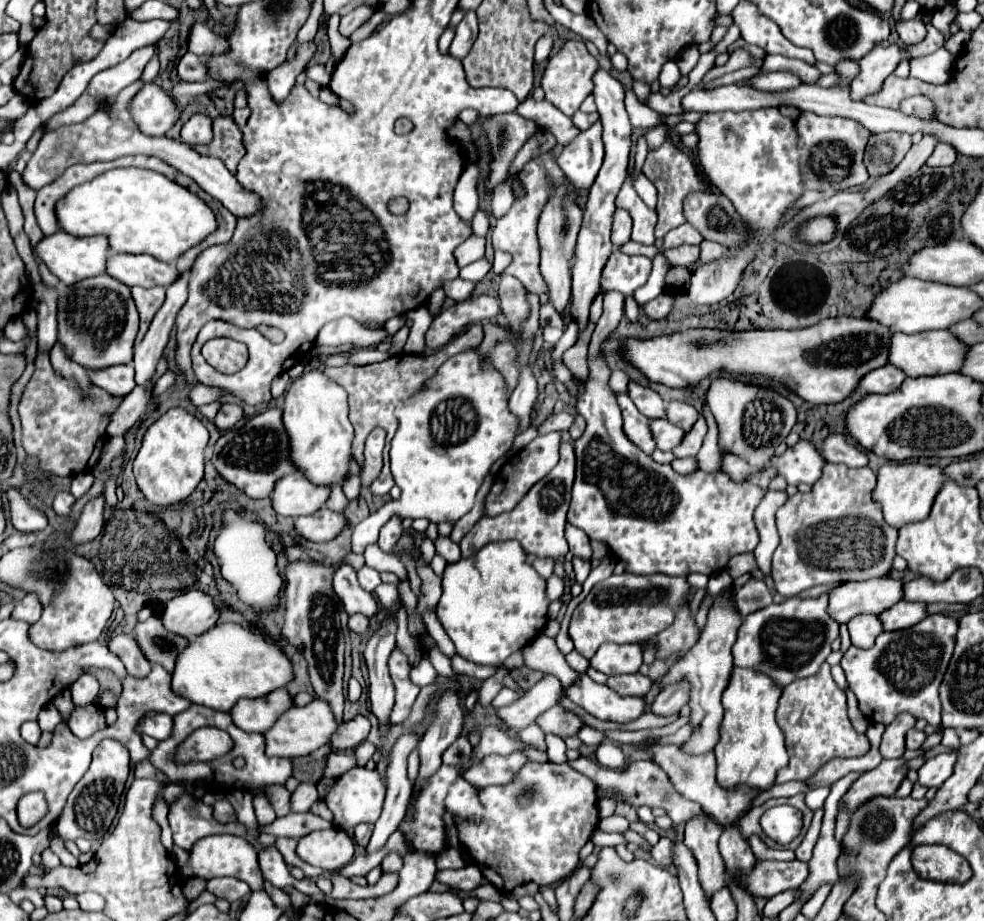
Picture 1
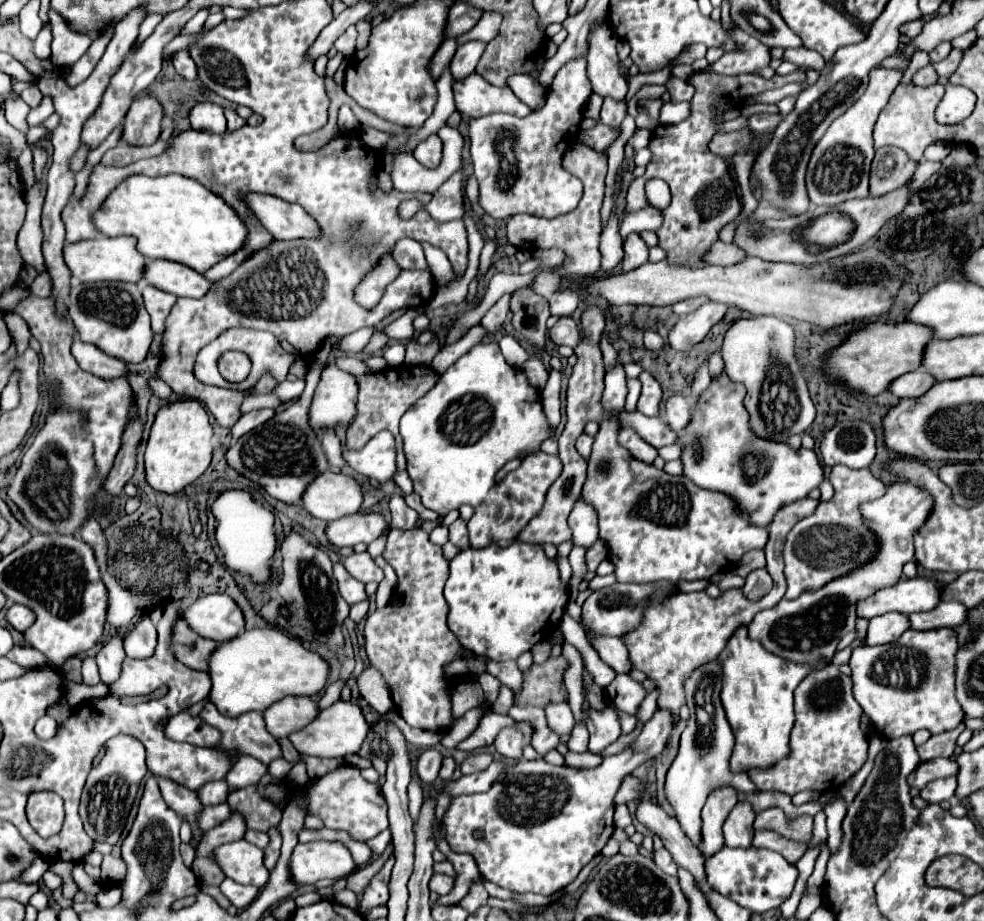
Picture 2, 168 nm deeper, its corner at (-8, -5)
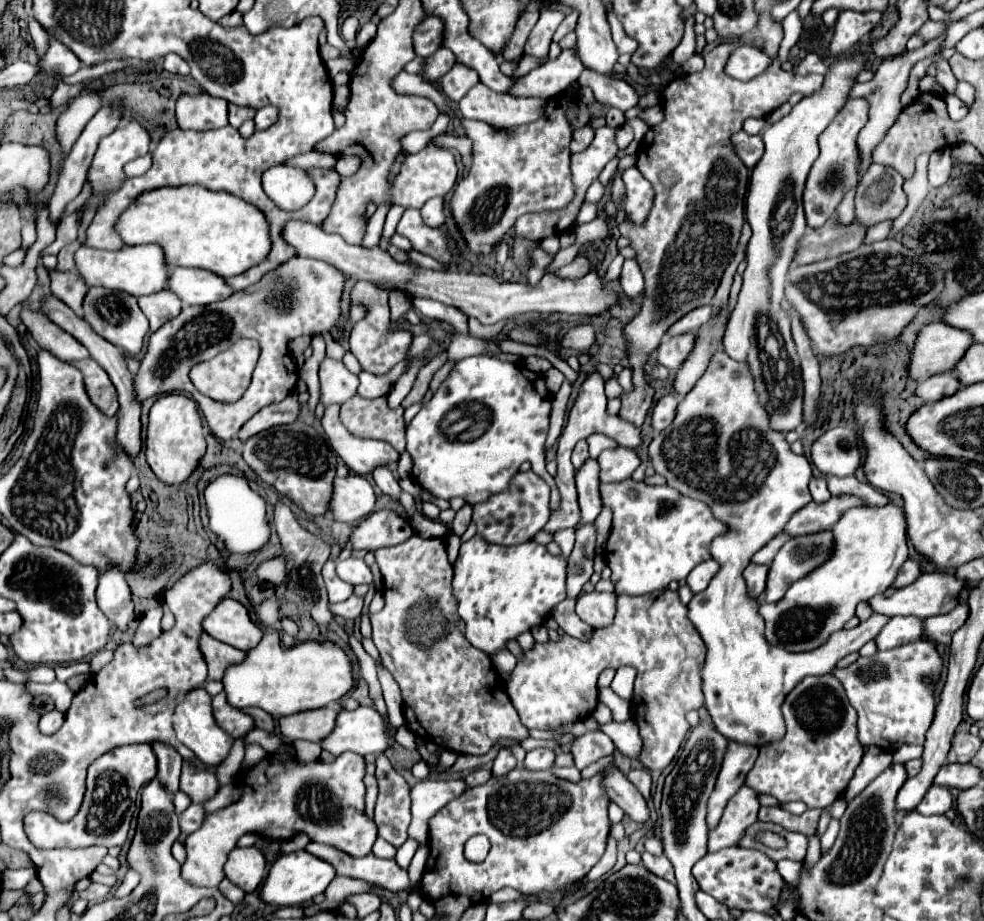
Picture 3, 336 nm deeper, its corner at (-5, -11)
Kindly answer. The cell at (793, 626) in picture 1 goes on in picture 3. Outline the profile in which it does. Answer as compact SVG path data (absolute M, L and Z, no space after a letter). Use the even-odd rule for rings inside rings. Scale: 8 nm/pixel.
M891 502L883 508L857 506L845 510L833 526L833 534L835 552L827 564L791 584L777 604L763 602L759 606L759 614L765 620L765 636L771 644L781 644L789 652L819 648L833 632L843 630L855 616L859 602L889 590L905 560L909 560L905 514Z

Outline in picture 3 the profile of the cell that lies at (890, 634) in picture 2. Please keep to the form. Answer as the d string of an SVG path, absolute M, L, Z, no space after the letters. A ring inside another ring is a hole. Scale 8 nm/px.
M893 616L889 622L883 626L879 636L875 638L877 650L891 650L897 646L903 646L907 642L919 640L923 636L921 630L921 618L915 616Z

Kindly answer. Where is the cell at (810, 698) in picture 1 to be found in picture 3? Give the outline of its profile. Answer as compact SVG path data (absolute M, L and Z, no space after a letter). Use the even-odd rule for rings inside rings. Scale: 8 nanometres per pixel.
M825 674L825 676L807 676L807 678L803 678L803 682L799 682L799 686L793 688L783 704L783 716L785 716L785 724L787 724L787 732L785 732L783 740L761 748L759 758L757 758L755 766L751 768L751 772L747 774L745 784L751 786L753 790L757 790L759 794L775 796L779 802L801 800L807 804L807 808L825 808L845 792L849 780L853 778L855 768L861 762L861 756L863 756L863 746L857 740L855 708L849 704L839 678L835 678L833 674Z

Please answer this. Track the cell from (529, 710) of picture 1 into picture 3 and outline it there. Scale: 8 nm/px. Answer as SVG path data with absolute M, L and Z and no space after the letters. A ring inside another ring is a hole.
M501 748L495 762L493 762L491 772L493 772L493 776L503 776L503 774L511 772L515 768L515 764L517 764L517 760L513 758L513 752L509 748Z

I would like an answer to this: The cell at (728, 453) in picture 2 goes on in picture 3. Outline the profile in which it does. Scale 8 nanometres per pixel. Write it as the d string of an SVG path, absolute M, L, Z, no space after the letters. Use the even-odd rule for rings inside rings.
M723 350L715 352L705 374L677 406L675 422L667 426L667 430L659 432L649 444L649 456L655 472L663 474L669 486L677 488L685 496L709 504L715 518L723 520L731 530L729 534L715 538L715 544L711 544L713 560L721 564L721 570L715 574L711 584L703 592L695 594L689 602L689 618L707 646L707 662L701 678L705 678L705 706L713 718L713 724L727 740L733 742L751 744L757 748L769 742L777 742L785 736L781 706L787 694L805 676L823 676L833 672L835 664L843 656L847 656L849 652L857 652L863 644L873 640L889 618L873 614L867 622L861 622L853 630L839 630L839 634L831 634L831 638L823 646L819 646L819 650L811 650L807 654L787 654L787 650L779 650L779 646L771 646L765 640L763 618L759 618L757 612L759 602L747 596L743 570L747 568L751 554L755 554L755 550L763 548L771 538L775 538L783 530L791 514L795 514L803 504L811 500L807 486L813 478L813 470L805 456L791 452L789 444L785 442L785 434L769 428L767 414L763 414L763 406L759 406L755 398L751 372L745 362L731 360Z

